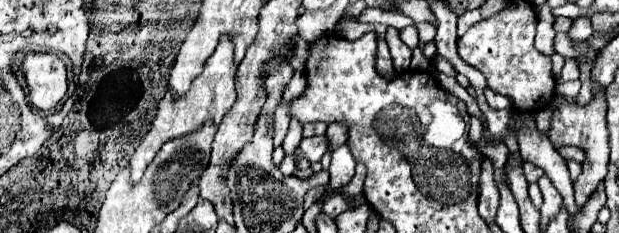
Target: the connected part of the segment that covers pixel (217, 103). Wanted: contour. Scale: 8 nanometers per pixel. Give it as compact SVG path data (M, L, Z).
M223 35L219 39L219 45L215 49L215 53L207 59L203 73L199 77L193 79L191 89L179 97L173 99L173 91L167 89L167 93L163 95L163 99L157 105L157 113L153 117L151 129L149 133L141 139L137 151L133 153L131 159L131 179L133 183L137 183L145 171L145 167L153 161L153 157L157 155L157 151L161 149L161 145L169 139L187 135L191 131L197 131L207 119L213 119L215 123L221 123L225 111L231 109L231 105L235 103L235 63L233 63L233 41L229 39L229 35Z

